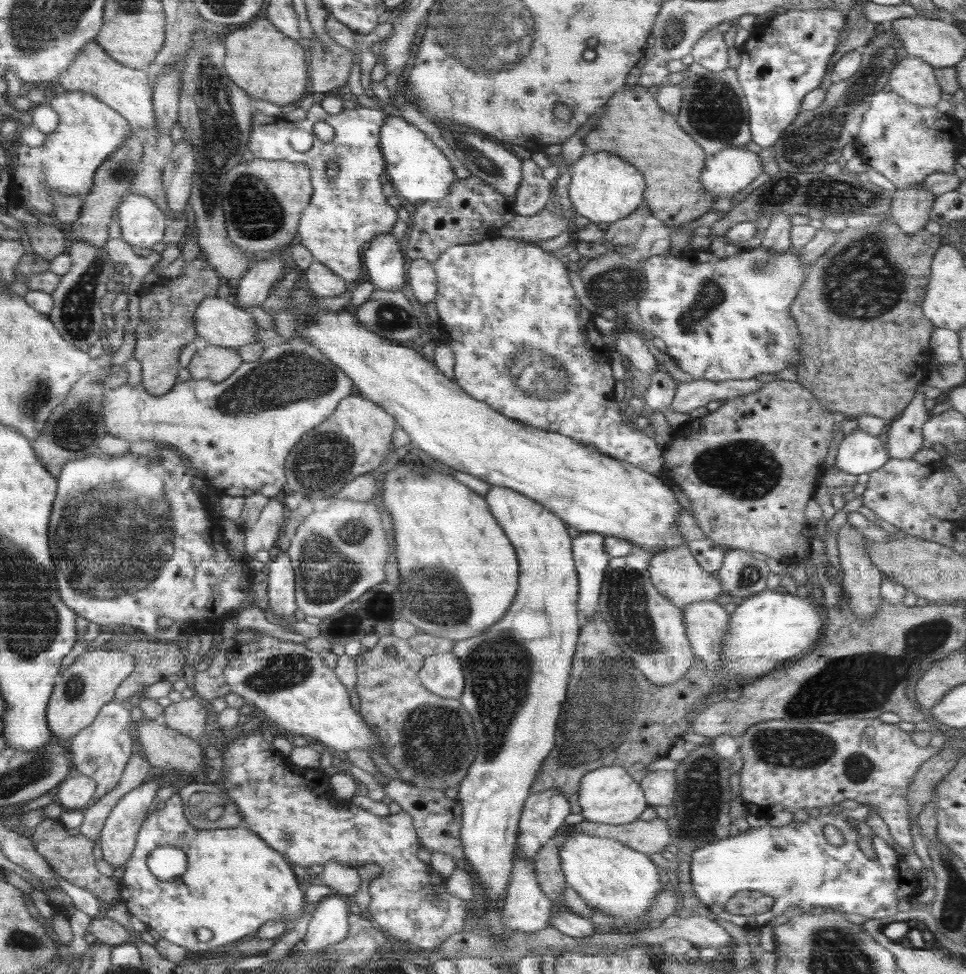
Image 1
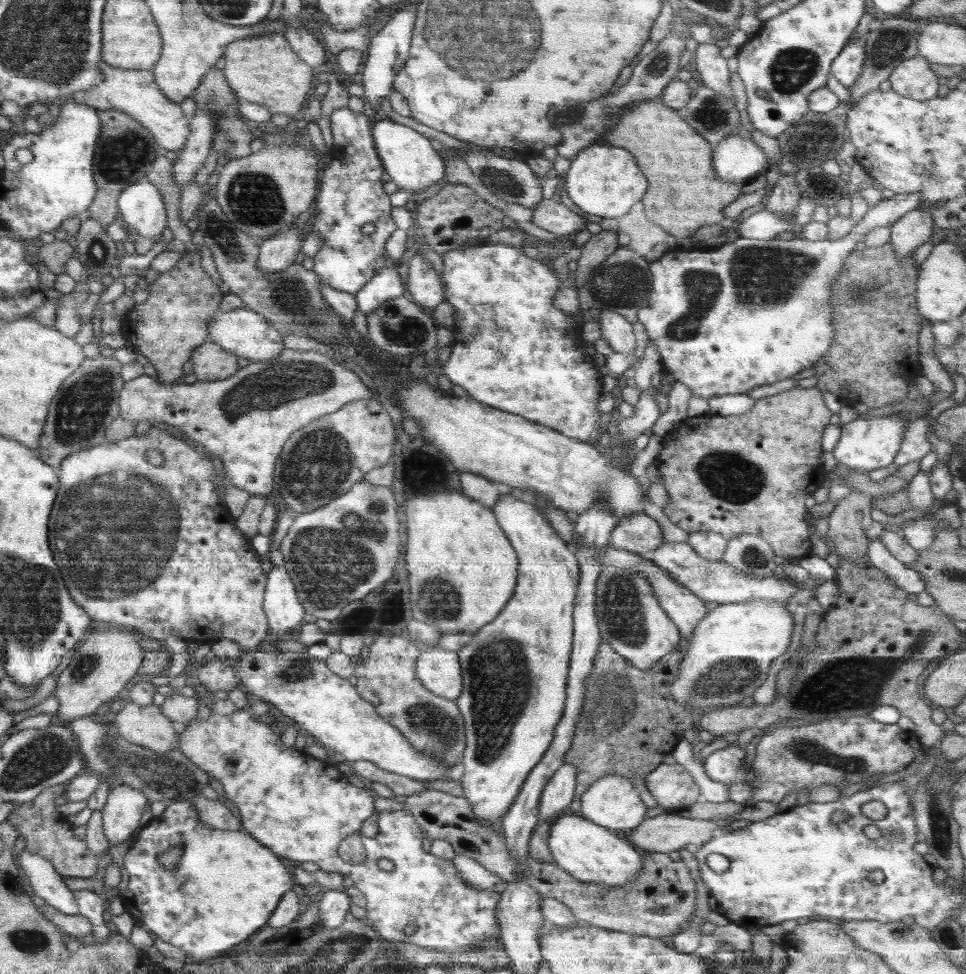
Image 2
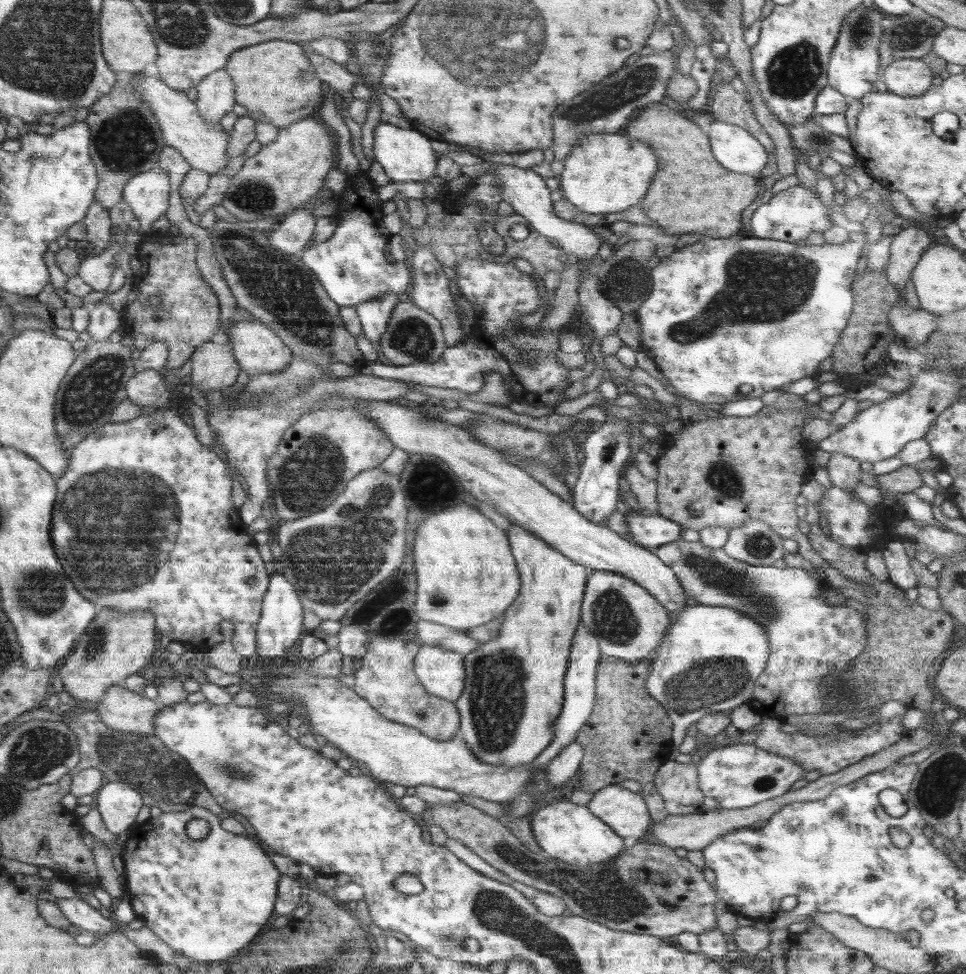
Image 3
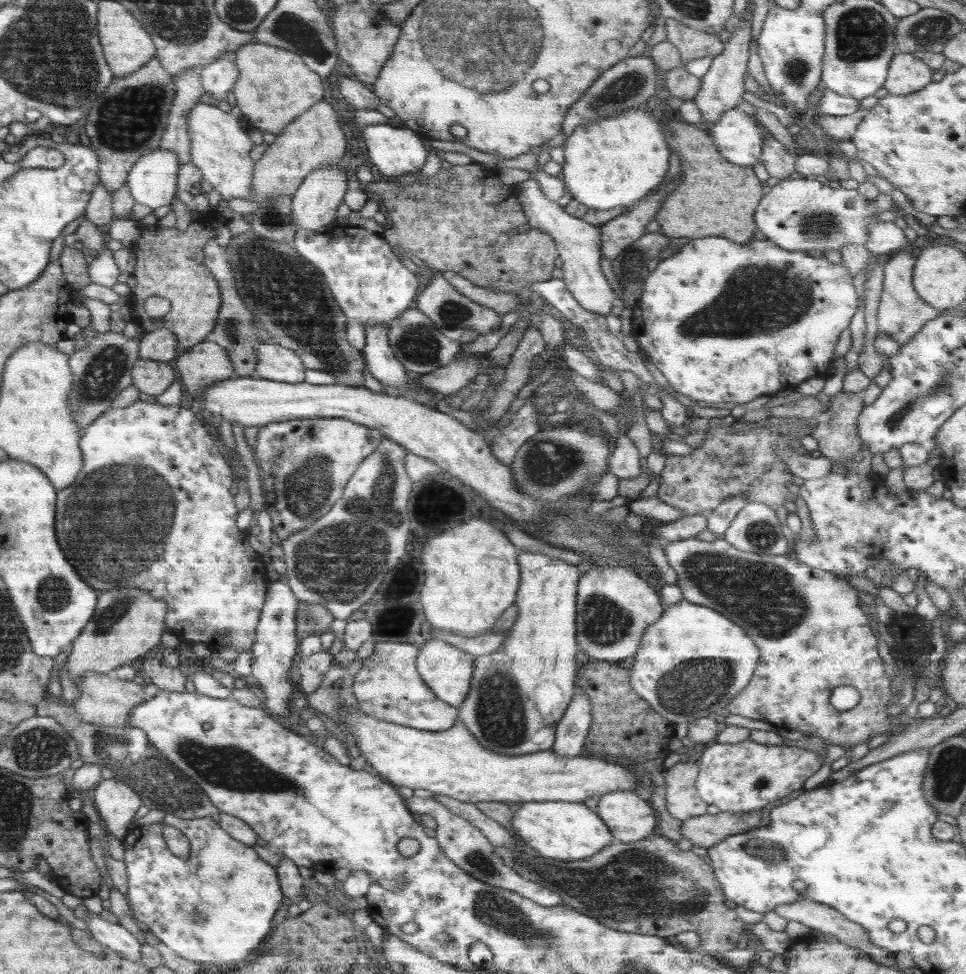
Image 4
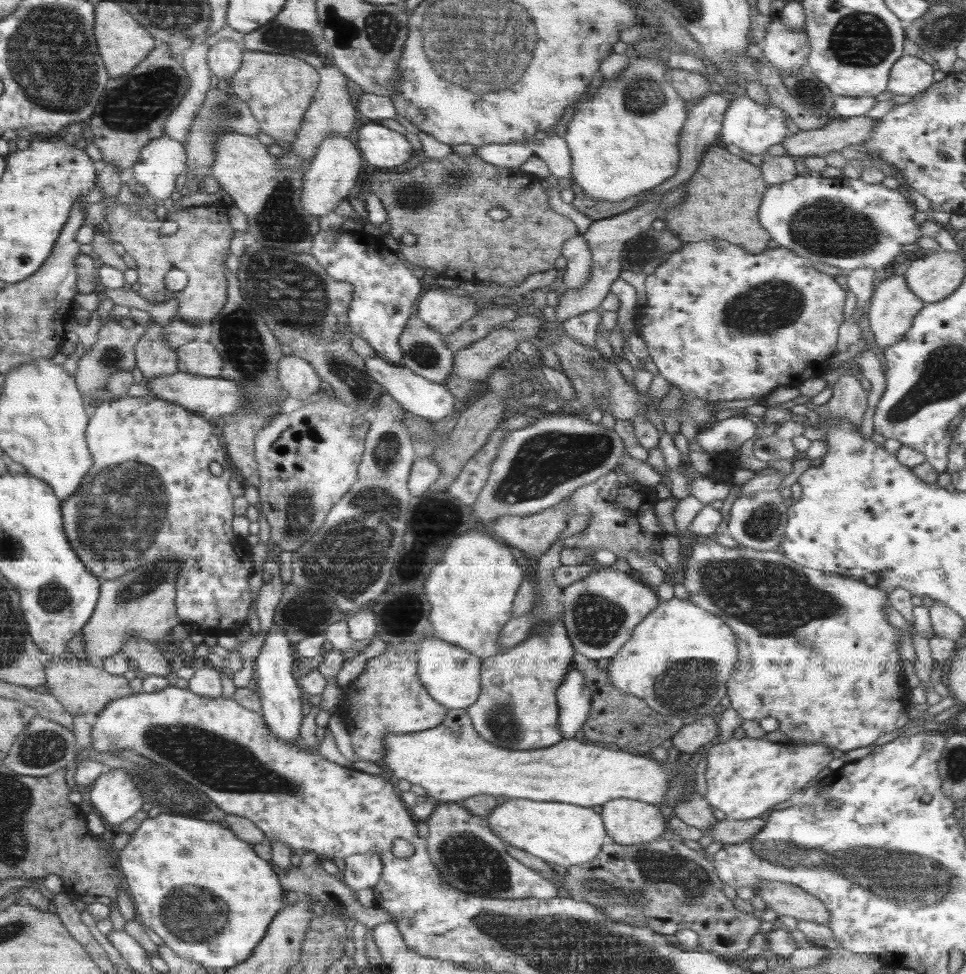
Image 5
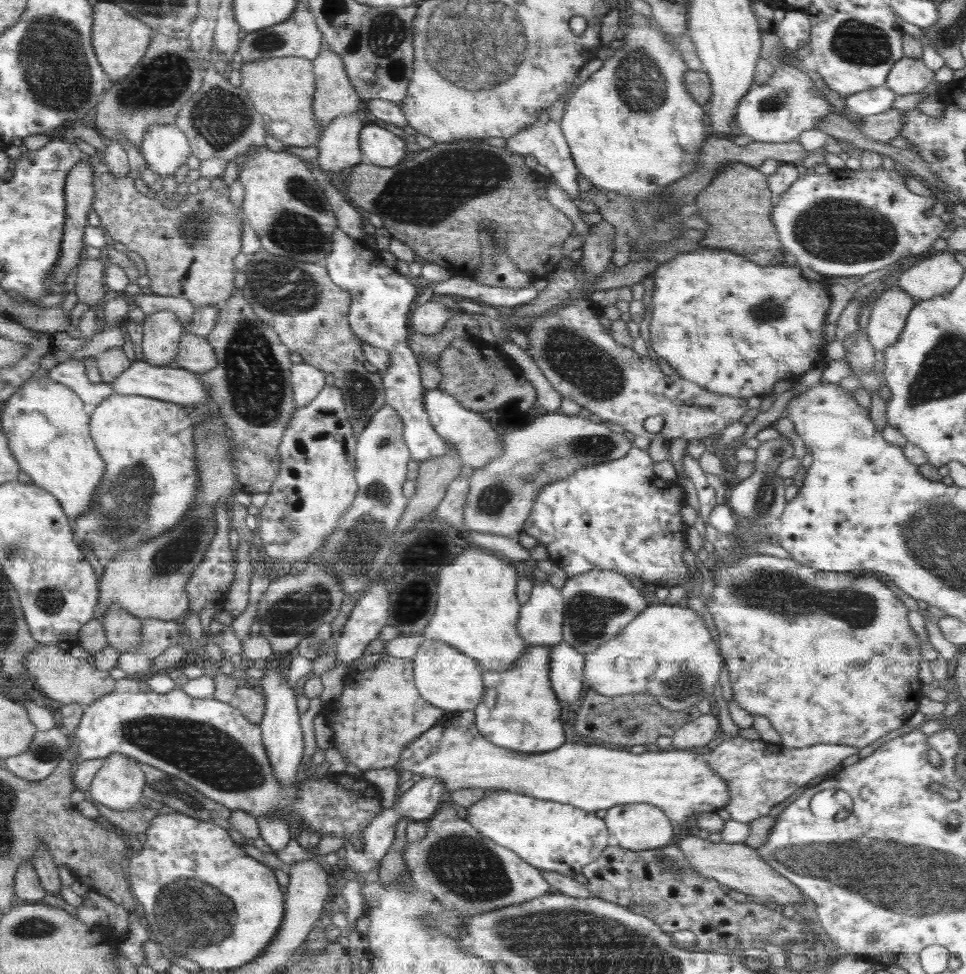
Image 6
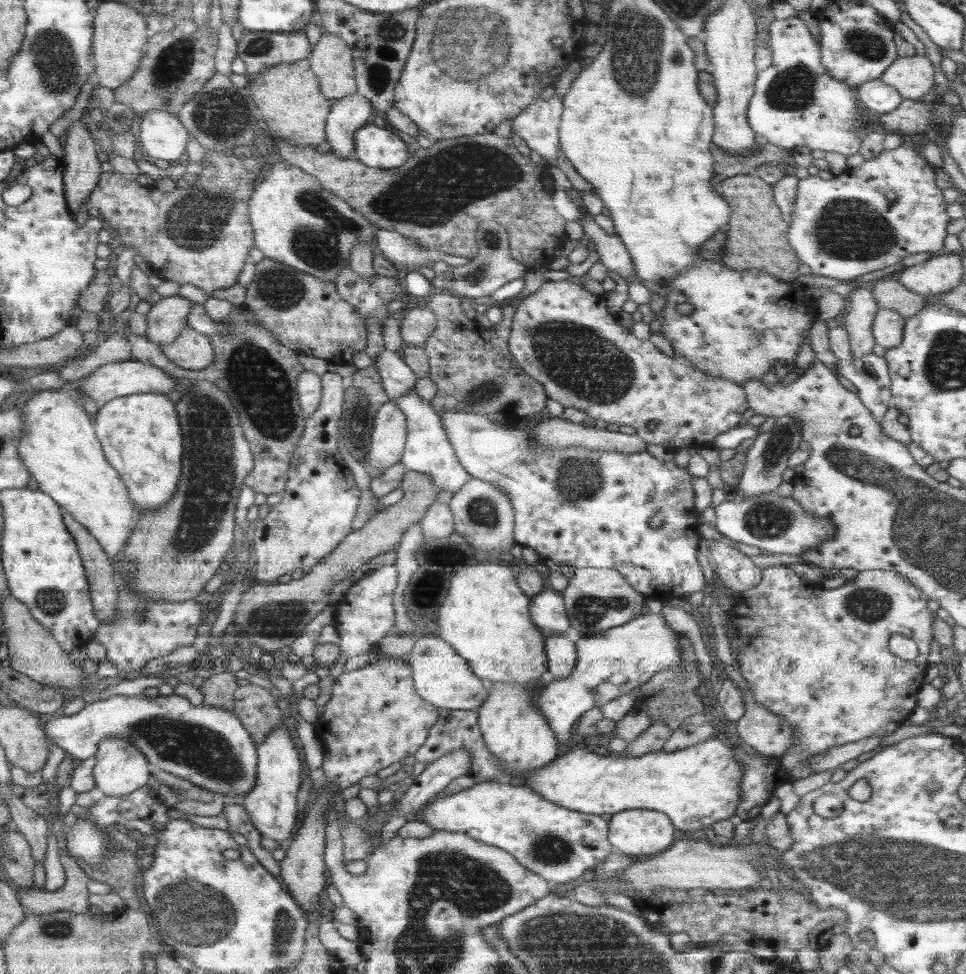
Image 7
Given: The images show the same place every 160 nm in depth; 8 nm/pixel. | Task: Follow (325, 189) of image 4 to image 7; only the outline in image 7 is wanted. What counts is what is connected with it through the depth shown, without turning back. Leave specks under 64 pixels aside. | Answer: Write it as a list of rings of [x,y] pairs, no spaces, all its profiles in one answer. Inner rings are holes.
[[[354,93],[332,105],[327,116],[326,135],[328,146],[340,159],[350,159],[355,152],[355,135],[366,125],[372,114],[368,98]]]

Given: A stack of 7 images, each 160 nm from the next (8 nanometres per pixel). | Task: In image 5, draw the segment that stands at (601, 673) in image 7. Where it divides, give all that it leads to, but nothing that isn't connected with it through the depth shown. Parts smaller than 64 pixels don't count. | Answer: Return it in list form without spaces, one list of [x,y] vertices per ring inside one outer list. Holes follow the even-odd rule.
[[[674,597],[659,603],[636,626],[628,643],[624,644],[616,657],[610,658],[612,661],[604,671],[617,689],[640,697],[660,716],[678,716],[685,720],[712,717],[720,700],[727,696],[727,682],[739,659],[737,638],[732,633],[732,629],[719,616],[714,616],[688,599]]]

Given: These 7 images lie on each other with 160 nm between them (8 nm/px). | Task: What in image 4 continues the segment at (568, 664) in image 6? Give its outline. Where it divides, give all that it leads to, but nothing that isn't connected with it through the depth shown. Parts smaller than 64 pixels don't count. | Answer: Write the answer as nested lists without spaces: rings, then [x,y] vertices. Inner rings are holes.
[[[576,687],[575,690],[563,720],[556,724],[557,734],[555,735],[555,744],[551,750],[560,756],[578,756],[581,754],[582,748],[585,747],[586,735],[589,733],[592,724],[592,705],[589,697],[580,688]]]

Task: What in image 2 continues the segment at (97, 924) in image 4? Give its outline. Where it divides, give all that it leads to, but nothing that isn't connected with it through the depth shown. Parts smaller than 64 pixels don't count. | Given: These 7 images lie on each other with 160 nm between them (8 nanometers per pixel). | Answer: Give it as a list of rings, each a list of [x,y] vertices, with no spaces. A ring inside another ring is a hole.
[[[20,845],[15,859],[21,875],[32,887],[33,894],[64,914],[76,915],[79,910],[73,895],[55,866],[39,854],[28,852]]]

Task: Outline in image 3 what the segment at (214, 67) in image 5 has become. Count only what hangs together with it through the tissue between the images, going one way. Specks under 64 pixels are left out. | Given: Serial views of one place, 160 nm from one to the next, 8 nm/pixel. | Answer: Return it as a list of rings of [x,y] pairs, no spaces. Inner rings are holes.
[[[225,69],[206,76],[196,90],[198,99],[195,104],[198,105],[199,112],[207,122],[219,122],[237,103],[234,84]]]

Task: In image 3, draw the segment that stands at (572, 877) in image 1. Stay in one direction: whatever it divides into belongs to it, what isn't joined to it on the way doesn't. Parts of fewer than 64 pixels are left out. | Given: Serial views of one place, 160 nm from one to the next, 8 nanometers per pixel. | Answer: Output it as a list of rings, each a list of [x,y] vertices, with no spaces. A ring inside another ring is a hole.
[[[565,799],[542,807],[530,814],[532,832],[539,847],[552,858],[582,867],[610,862],[625,851],[628,841],[618,836],[612,828],[602,822],[586,808]]]

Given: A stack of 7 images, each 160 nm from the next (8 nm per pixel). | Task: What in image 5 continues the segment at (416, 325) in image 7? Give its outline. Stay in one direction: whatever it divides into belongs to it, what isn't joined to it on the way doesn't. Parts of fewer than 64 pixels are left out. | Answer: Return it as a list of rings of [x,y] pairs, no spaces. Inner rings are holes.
[[[434,287],[424,293],[423,299],[420,300],[417,316],[420,317],[432,330],[439,332],[441,335],[452,334],[456,332],[464,322],[474,318],[481,308],[472,304],[468,296],[456,296],[450,293],[446,288]]]

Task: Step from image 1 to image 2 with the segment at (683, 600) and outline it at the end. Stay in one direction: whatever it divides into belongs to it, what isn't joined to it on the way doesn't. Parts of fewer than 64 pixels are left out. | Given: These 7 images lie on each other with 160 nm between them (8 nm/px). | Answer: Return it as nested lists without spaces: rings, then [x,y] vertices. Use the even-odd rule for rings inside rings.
[[[688,542],[662,544],[650,553],[650,560],[664,569],[674,581],[685,586],[690,592],[693,592],[698,598],[705,602],[718,602],[720,605],[746,602],[749,600],[778,601],[786,608],[789,608],[788,598],[792,596],[802,585],[792,582],[789,578],[779,580],[774,576],[756,579],[738,569],[730,567],[724,561],[706,561],[696,554],[696,551],[688,545]]]

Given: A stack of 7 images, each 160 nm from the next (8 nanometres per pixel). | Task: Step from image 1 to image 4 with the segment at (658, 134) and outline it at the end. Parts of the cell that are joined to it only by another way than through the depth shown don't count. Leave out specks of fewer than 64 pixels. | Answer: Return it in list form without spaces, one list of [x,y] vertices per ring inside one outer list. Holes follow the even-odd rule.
[[[666,115],[661,118],[661,130],[671,152],[676,153],[681,161],[680,171],[684,174],[682,182],[664,198],[655,214],[661,226],[662,233],[670,238],[700,239],[707,236],[721,236],[737,243],[746,243],[757,231],[754,213],[760,200],[764,196],[762,188],[764,183],[756,177],[752,167],[734,165],[718,152],[713,140],[706,130],[698,129],[698,126],[683,122],[678,116]]]

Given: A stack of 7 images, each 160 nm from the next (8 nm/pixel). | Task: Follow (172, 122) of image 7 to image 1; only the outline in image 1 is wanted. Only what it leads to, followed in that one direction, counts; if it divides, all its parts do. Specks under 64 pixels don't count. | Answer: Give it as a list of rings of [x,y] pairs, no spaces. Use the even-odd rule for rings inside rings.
[[[129,190],[118,211],[121,239],[131,246],[151,249],[164,238],[166,216],[162,211],[154,200]]]

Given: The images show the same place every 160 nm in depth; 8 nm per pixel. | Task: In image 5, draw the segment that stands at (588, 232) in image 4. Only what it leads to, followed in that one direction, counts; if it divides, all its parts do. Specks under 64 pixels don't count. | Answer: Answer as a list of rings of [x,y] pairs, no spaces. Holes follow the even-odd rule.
[[[578,234],[564,243],[563,256],[567,260],[559,288],[580,288],[588,280],[591,269],[591,250],[584,235]]]

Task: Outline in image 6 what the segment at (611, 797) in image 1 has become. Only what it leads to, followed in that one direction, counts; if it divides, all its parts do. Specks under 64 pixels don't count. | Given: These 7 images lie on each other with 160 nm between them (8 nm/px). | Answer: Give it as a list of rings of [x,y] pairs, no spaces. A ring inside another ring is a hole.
[[[648,803],[617,804],[607,810],[604,822],[609,832],[609,845],[624,847],[629,851],[641,851],[668,845],[675,834],[663,809]]]

